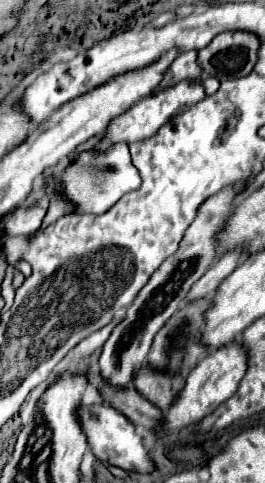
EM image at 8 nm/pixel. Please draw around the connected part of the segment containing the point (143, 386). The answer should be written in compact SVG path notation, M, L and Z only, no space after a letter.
M153 369L137 371L135 381L133 381L133 387L145 399L155 403L155 407L159 407L163 413L169 409L169 403L177 399L177 391L181 391L183 385L185 385L185 379L181 375L167 375Z

